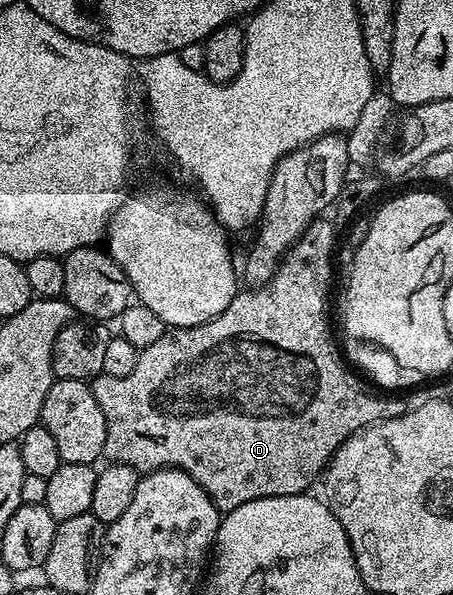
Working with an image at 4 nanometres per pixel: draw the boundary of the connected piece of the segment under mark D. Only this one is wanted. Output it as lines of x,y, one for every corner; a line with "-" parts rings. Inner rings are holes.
326,217
313,219
304,229
302,236
282,256
274,275
269,283
255,286
253,289
239,290
233,301
228,305
224,313
220,313
212,321
201,323
195,327
171,327
152,345
141,348
138,352
138,360
128,377
108,377
101,374
90,383
92,393
104,409
104,421
106,422
106,450
105,458
111,463
128,465
133,471
149,473
158,471
161,467
179,467
184,473
191,475
199,485
208,493
208,497
218,508
225,513
236,509
240,505
248,505
248,501
256,501
264,497
284,497
285,495
301,495
309,492
310,482
325,472
330,458
336,453
336,449
344,442
342,429
334,427
332,423
314,423
314,409
302,409
296,413
300,405
300,383
302,383
302,367
304,367
304,393
306,393
306,357
312,353
312,367
316,367
316,357
330,359
332,351
330,346
336,342
336,336
330,332
330,282
334,279
334,267
336,268
336,242
334,243
334,227
326,220

